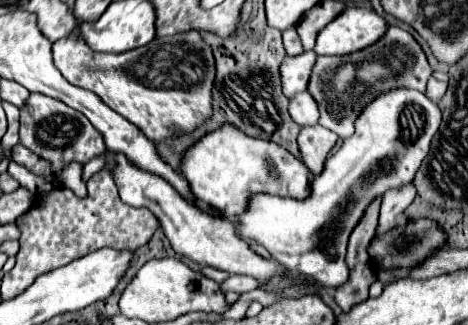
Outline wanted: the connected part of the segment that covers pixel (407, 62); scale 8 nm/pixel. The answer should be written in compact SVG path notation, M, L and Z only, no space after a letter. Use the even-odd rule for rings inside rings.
M388 25L384 37L370 45L370 49L360 49L358 53L348 53L346 57L318 55L308 83L308 91L318 101L318 123L334 131L340 139L346 139L355 132L354 123L358 115L370 101L374 101L374 97L398 87L424 91L430 75L432 67L414 35L402 27Z

